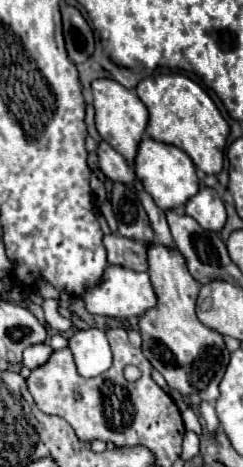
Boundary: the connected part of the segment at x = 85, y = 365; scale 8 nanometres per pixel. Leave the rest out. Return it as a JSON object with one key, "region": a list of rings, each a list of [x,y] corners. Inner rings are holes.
{"region":[[[99,328],[77,330],[69,338],[69,350],[83,378],[95,378],[111,368],[111,348],[105,332]]]}

